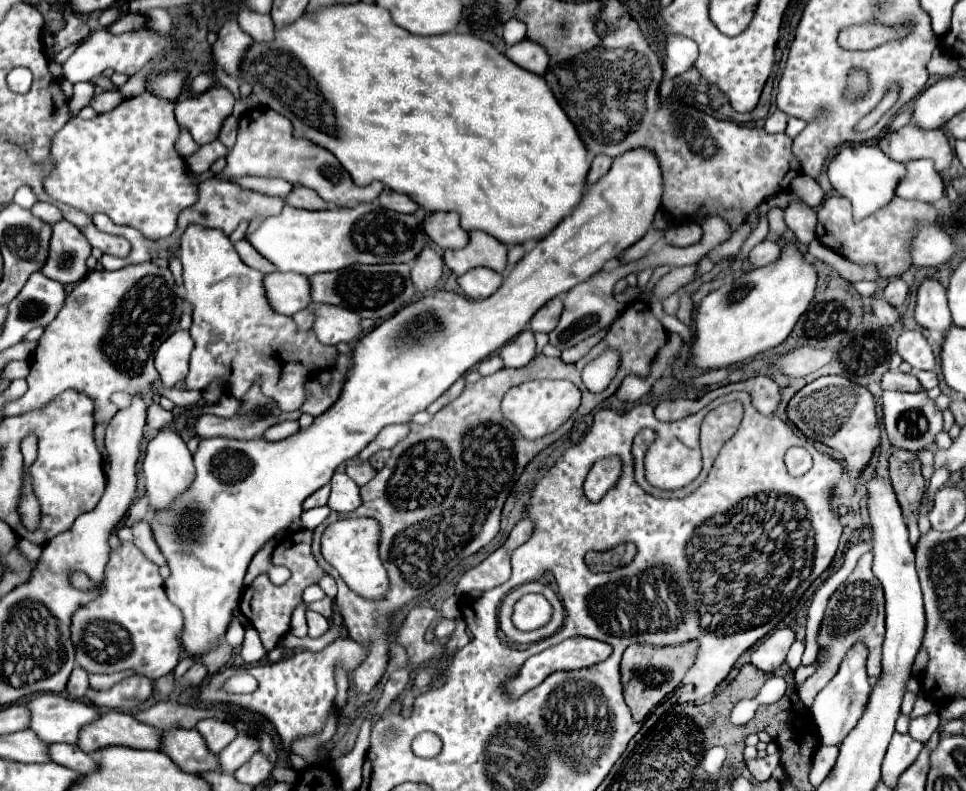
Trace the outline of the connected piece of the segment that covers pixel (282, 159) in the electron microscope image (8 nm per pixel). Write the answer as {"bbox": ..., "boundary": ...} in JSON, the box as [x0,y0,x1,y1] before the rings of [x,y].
{"bbox":[216,108,384,208],"boundary":[[[254,108],[248,110],[240,118],[238,128],[238,142],[228,152],[228,164],[224,172],[216,174],[220,180],[232,180],[238,176],[270,176],[270,178],[284,178],[290,184],[302,184],[306,188],[312,188],[318,192],[318,196],[330,204],[336,204],[340,208],[360,202],[372,202],[380,196],[384,186],[380,182],[372,182],[370,186],[356,186],[350,178],[350,174],[340,166],[336,156],[328,152],[326,148],[294,136],[294,126],[288,118],[278,114],[272,108]]]}

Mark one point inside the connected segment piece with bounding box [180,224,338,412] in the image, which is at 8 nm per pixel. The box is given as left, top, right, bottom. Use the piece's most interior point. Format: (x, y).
(239, 340)

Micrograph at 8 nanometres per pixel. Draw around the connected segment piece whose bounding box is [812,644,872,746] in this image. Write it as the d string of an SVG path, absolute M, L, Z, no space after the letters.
M856 644L844 658L844 662L840 664L838 674L828 682L828 686L824 690L818 692L814 706L812 706L812 718L820 736L820 744L824 746L840 746L844 736L848 736L848 732L858 724L858 720L862 718L872 686L868 684L868 674L866 674L866 650L862 644Z

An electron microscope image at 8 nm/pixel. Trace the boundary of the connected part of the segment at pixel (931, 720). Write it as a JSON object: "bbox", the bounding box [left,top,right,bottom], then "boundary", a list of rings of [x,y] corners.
{"bbox":[908,714,940,742],"boundary":[[[926,714],[926,716],[920,716],[920,718],[914,718],[910,720],[910,730],[908,734],[918,740],[918,742],[928,742],[930,736],[934,732],[938,732],[940,728],[940,716],[938,714]]]}

